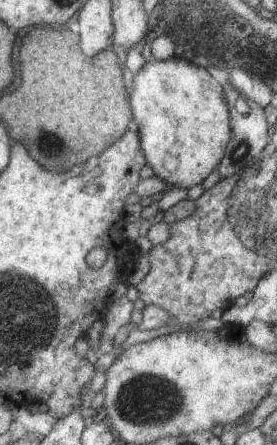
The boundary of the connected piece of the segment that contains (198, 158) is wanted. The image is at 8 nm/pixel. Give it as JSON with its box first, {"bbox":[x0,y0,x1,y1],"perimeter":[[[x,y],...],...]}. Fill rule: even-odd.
{"bbox":[128,56,230,189],"perimeter":[[[177,56],[162,61],[151,58],[131,79],[132,89],[128,97],[132,120],[138,125],[140,147],[154,176],[172,187],[188,189],[203,182],[218,165],[230,137],[228,104],[223,87],[206,69]]]}

